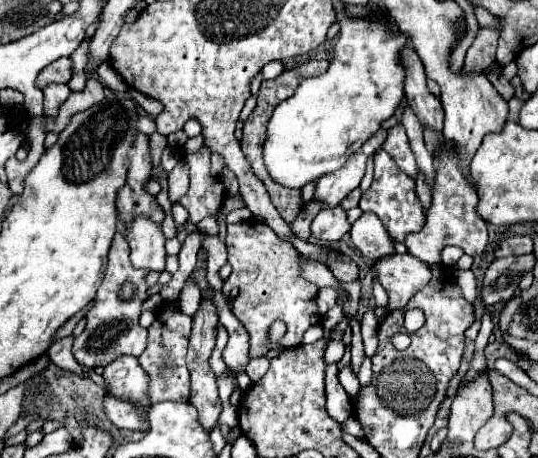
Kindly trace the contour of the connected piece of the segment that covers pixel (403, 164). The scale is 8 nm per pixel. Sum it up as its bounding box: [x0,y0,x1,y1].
[381,124,417,178]

